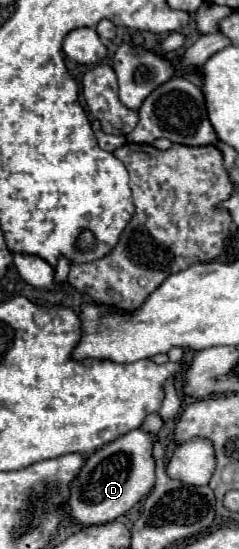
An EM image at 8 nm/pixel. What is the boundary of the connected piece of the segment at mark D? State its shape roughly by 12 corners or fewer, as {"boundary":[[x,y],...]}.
{"boundary":[[141,428],[87,458],[71,484],[79,524],[129,512],[155,484]]}

